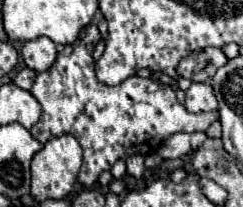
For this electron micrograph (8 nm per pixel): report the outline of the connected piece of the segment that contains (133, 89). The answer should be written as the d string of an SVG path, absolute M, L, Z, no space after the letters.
M87 26L75 44L61 48L55 64L47 72L37 74L35 84L29 90L43 108L39 122L31 128L31 136L45 144L53 136L73 134L83 148L79 182L85 188L93 188L99 174L103 170L111 170L119 158L129 158L133 154L153 154L171 134L205 132L219 116L217 112L189 114L185 106L177 102L175 92L167 84L149 78L129 76L119 86L101 84L95 78L95 62L91 58L97 40L97 26Z

